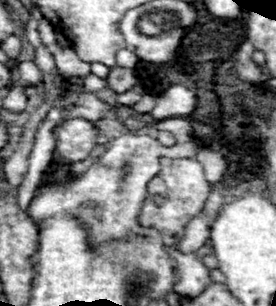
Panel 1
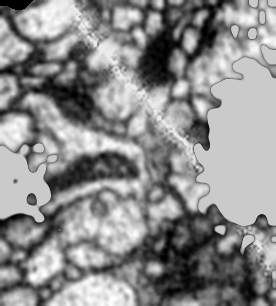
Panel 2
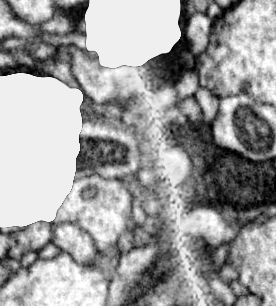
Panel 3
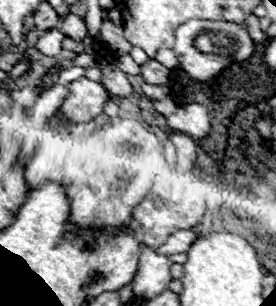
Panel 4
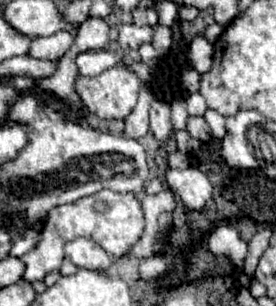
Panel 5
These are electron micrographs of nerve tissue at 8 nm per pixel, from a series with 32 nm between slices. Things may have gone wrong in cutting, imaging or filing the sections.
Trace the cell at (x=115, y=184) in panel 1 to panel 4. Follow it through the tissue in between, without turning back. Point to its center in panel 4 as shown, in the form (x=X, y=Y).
(x=109, y=174)

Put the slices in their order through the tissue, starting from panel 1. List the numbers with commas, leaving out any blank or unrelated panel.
1, 4, 2, 5, 3

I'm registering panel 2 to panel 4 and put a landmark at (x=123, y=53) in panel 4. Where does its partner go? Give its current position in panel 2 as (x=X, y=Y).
(x=169, y=77)

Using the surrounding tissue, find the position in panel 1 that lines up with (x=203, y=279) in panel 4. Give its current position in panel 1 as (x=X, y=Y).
(x=237, y=260)

